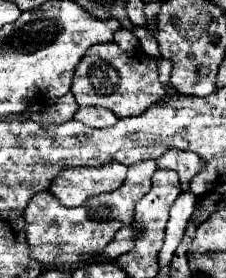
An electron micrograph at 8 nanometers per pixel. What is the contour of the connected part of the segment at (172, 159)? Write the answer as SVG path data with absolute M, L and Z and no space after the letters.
M168 150L166 154L162 154L162 158L156 160L158 168L172 168L178 172L180 176L180 184L188 186L190 178L194 178L194 174L198 174L198 170L202 168L202 160L196 154L184 152L184 150Z

